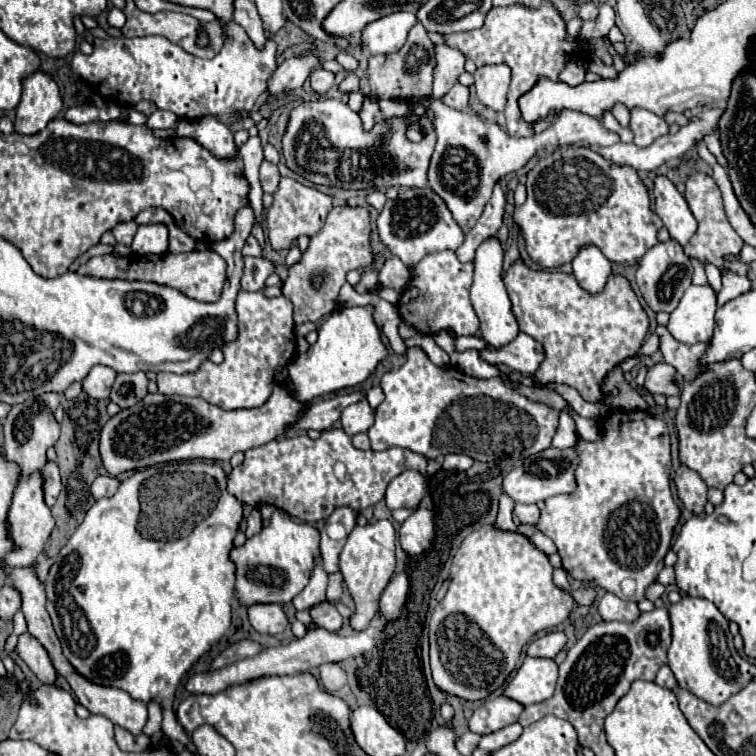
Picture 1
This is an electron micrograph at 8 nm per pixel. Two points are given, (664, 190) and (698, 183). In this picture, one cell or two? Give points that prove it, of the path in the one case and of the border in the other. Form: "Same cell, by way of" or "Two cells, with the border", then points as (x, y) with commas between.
Two cells, with the border (684, 196), (687, 199), (687, 204), (693, 216), (695, 216), (698, 222), (697, 231), (684, 247)

